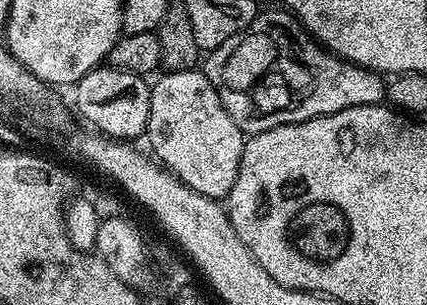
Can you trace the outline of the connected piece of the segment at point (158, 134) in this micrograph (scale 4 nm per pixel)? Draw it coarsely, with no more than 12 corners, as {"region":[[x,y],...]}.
{"region":[[204,71],[149,90],[152,155],[224,201],[246,133]]}

